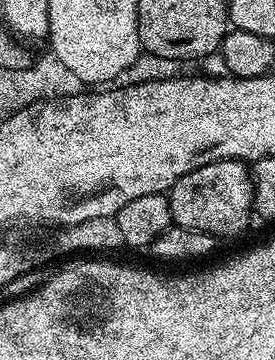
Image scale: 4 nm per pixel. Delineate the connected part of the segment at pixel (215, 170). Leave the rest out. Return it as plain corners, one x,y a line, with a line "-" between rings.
244,160
211,162
191,174
183,174
167,195
176,227
209,232
214,238
243,231
249,224
249,215
255,212
251,168

